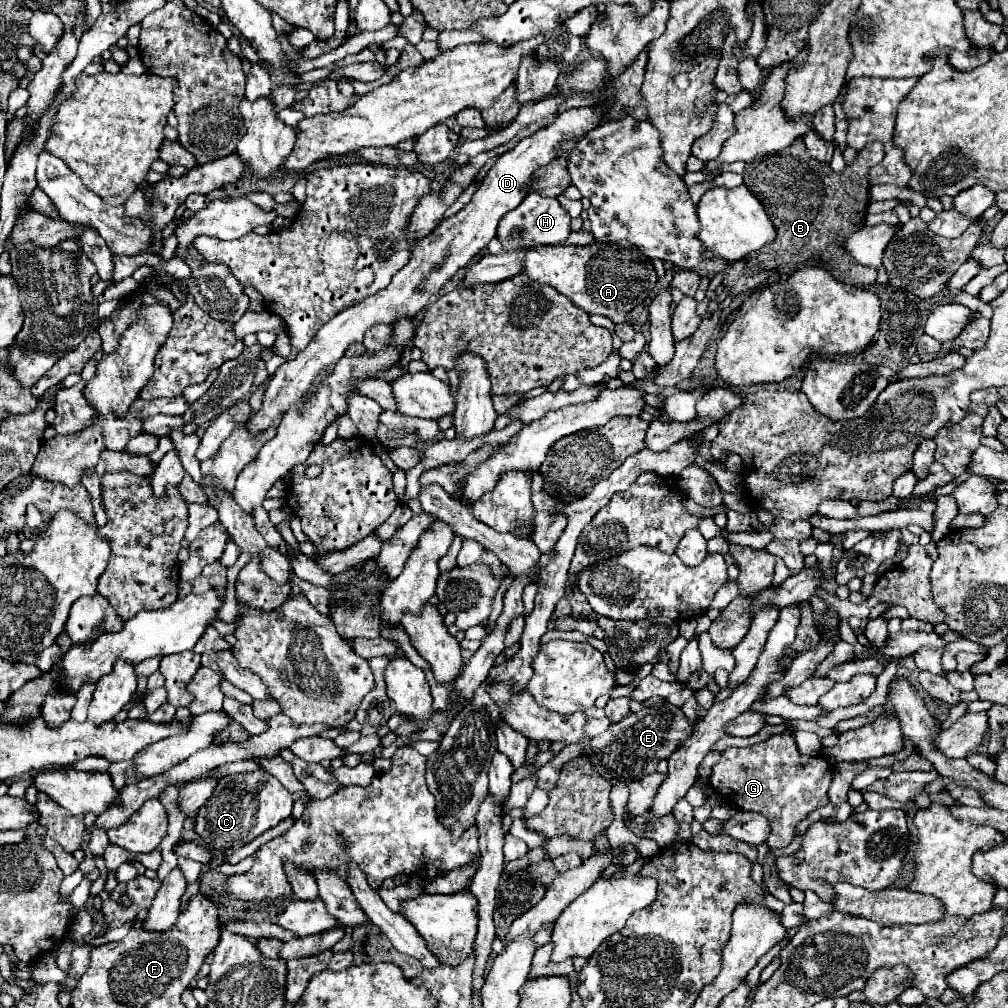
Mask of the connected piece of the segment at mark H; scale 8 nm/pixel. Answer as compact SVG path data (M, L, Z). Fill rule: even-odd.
M532 191L516 209L504 215L496 237L500 239L504 251L516 251L534 245L560 245L566 241L568 231L570 231L570 215L564 211L564 207L556 199L548 199Z

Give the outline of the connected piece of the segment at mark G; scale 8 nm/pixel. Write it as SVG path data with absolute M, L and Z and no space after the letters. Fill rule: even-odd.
M782 731L778 735L768 737L762 743L756 743L752 747L744 749L726 749L720 757L720 761L712 767L710 785L718 791L718 795L724 799L724 803L734 805L740 811L754 811L768 819L770 823L770 837L766 839L766 845L770 849L782 849L788 847L790 841L796 837L796 827L802 819L806 819L814 809L824 807L828 803L828 787L832 781L832 765L824 757L812 757L806 767L798 765L800 753L794 741L792 731Z

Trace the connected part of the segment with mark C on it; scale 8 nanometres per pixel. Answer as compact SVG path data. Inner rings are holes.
M258 769L252 773L236 773L218 781L216 791L208 799L204 807L200 807L196 817L196 833L204 839L204 843L216 851L238 849L270 827L278 825L282 819L292 813L292 797L284 791L278 779L272 779L268 771ZM236 785L236 787L232 787Z

